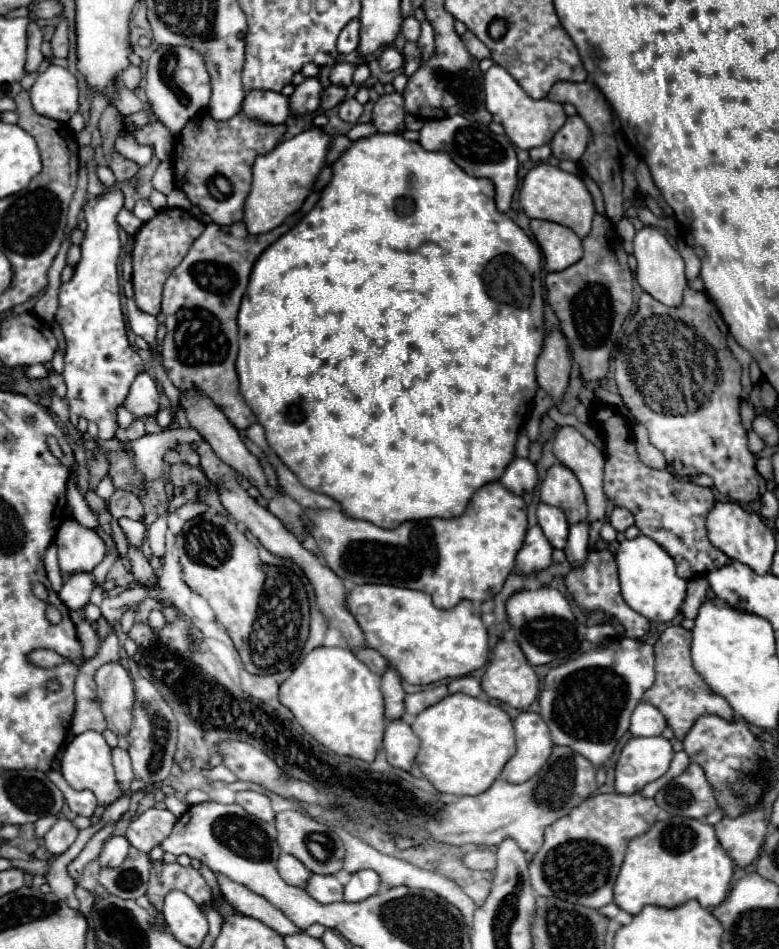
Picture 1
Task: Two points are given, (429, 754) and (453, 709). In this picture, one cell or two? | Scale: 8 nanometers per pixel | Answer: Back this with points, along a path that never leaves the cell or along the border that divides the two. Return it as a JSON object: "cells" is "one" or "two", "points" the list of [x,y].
{"cells":"one","points":[[437,754]]}

